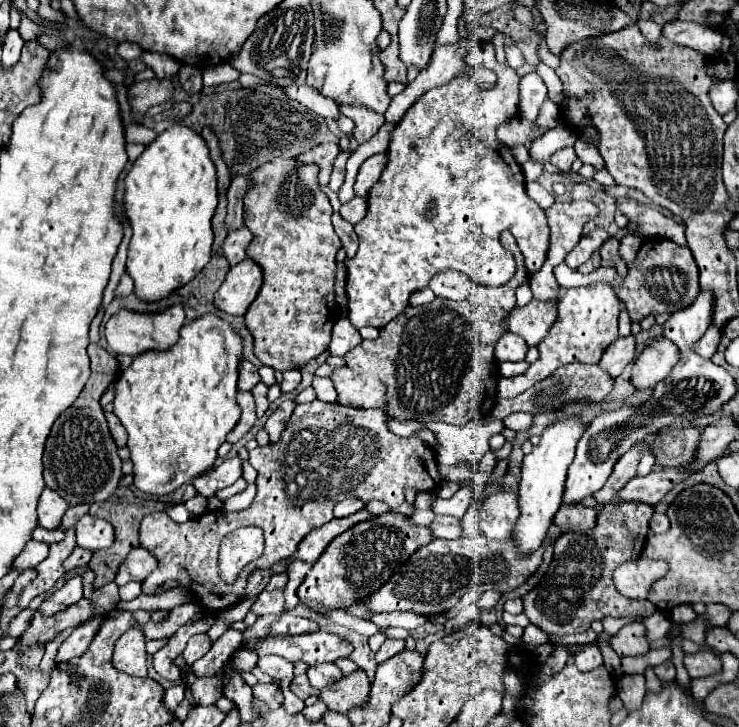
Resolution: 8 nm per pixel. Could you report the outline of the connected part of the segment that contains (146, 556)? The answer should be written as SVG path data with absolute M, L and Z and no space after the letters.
M143 547L133 549L133 553L129 553L129 557L123 561L123 565L119 567L119 573L115 577L115 583L127 585L129 581L145 581L145 577L149 577L149 573L157 567L157 559L145 551Z

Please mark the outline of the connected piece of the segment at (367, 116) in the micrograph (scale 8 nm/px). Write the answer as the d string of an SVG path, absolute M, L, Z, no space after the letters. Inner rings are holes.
M339 105L341 113L349 119L355 121L355 131L353 137L357 143L365 143L373 137L381 126L385 123L384 116L374 116L374 112L367 110L365 107L351 107L351 105Z

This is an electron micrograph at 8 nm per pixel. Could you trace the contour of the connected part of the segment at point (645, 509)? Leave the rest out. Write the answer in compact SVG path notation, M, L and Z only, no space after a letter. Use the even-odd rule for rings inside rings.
M613 499L609 505L605 505L599 511L597 525L593 529L563 533L555 541L553 561L549 563L549 569L545 571L543 579L535 585L535 589L531 589L527 595L523 595L523 605L525 605L523 613L529 617L529 621L533 625L537 625L539 629L543 629L547 635L559 637L559 635L567 635L567 633L581 633L581 631L589 629L589 625L595 619L603 619L605 615L611 615L611 617L631 617L631 615L649 617L649 615L653 615L655 613L653 603L649 603L647 599L627 599L613 585L615 567L627 559L641 555L643 543L647 539L651 515L653 515L653 505L645 505L639 501Z

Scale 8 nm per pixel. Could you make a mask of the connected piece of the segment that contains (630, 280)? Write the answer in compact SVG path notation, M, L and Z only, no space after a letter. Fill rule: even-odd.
M647 239L637 257L629 263L629 275L621 279L613 269L597 267L595 271L583 275L579 271L569 269L565 263L557 265L555 269L557 283L561 287L579 287L579 285L591 285L595 281L607 281L617 297L625 301L629 309L631 321L641 321L647 315L659 315L659 313L675 313L677 309L685 309L693 305L699 293L699 269L695 265L695 259L691 255L691 249L687 245L677 245L669 239Z

